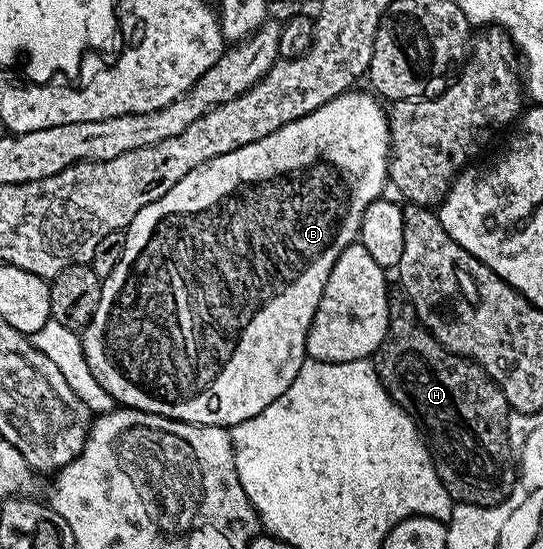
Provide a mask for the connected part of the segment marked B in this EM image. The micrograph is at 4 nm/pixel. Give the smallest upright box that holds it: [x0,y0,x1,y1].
[80,90,389,426]

